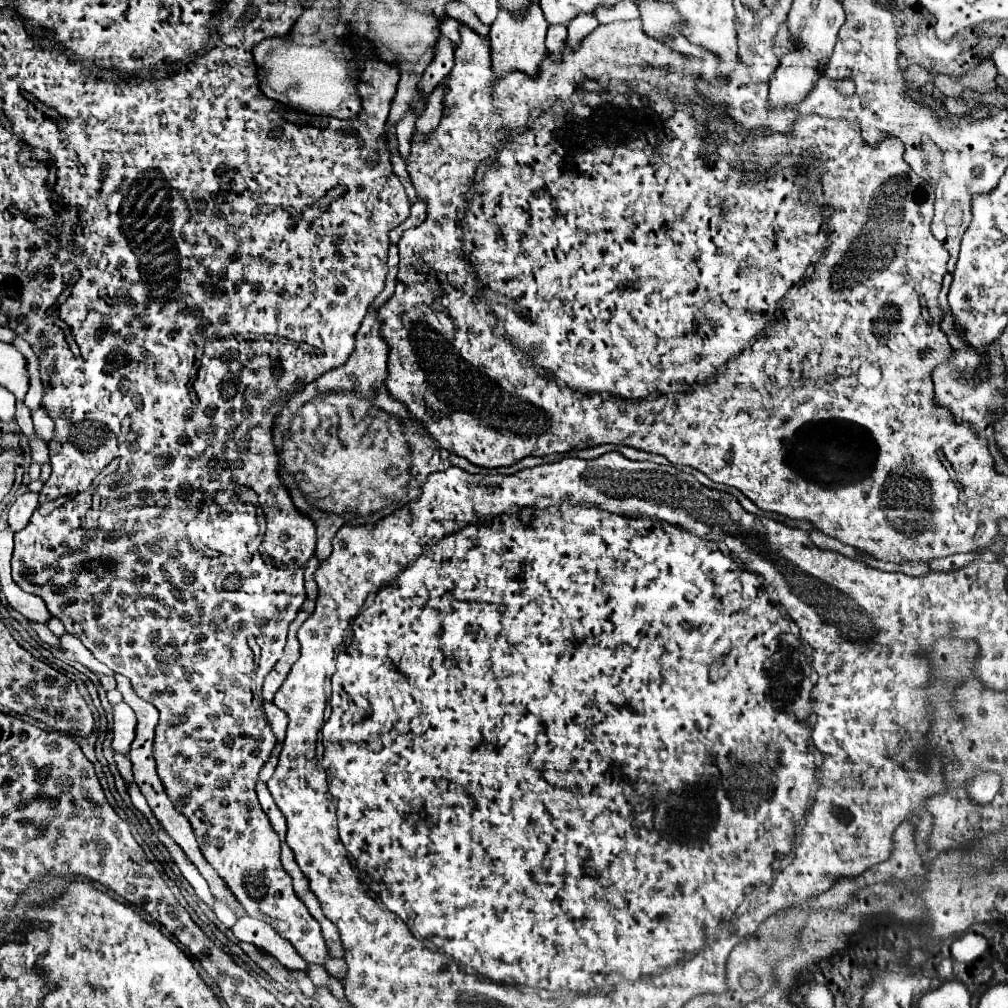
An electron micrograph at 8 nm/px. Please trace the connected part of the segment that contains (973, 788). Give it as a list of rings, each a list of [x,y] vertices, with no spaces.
[[[978,772],[970,784],[970,796],[980,804],[992,802],[998,790],[1000,790],[1000,776],[994,772]]]

